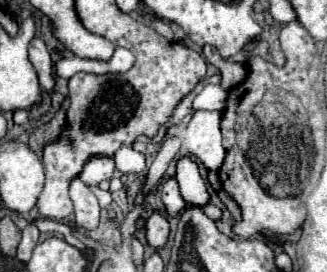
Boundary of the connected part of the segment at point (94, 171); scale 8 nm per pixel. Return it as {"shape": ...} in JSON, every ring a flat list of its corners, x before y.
{"shape":[[98,156,96,160,90,160,84,166,84,172,80,174,80,180,88,186,98,186,104,180,110,180,114,172,114,160,108,156]]}

